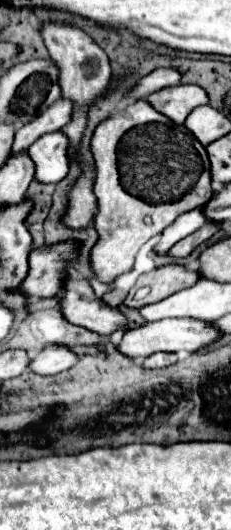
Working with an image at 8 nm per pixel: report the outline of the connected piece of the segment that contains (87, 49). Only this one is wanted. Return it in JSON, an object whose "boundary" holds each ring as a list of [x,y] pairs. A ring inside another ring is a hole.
{"boundary":[[[49,20],[43,24],[41,28],[41,36],[43,42],[51,54],[51,60],[59,66],[61,72],[61,90],[63,90],[63,98],[69,98],[77,104],[77,114],[73,116],[73,120],[63,126],[63,132],[69,138],[69,154],[75,154],[79,140],[83,136],[85,124],[87,124],[87,110],[91,106],[91,102],[97,98],[97,94],[101,94],[101,90],[107,86],[109,76],[111,76],[111,66],[109,66],[109,58],[103,52],[103,48],[97,46],[97,42],[81,28],[57,22],[57,20]]]}

